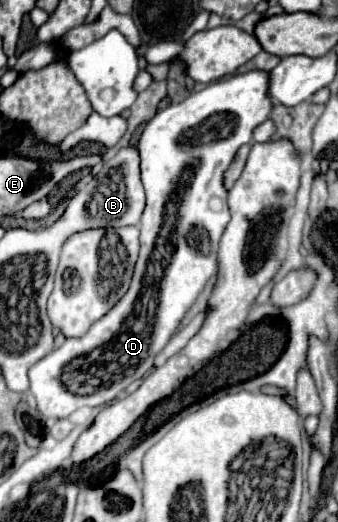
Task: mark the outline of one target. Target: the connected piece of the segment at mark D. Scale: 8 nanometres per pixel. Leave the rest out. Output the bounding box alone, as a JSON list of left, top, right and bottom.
[30,70,272,418]

